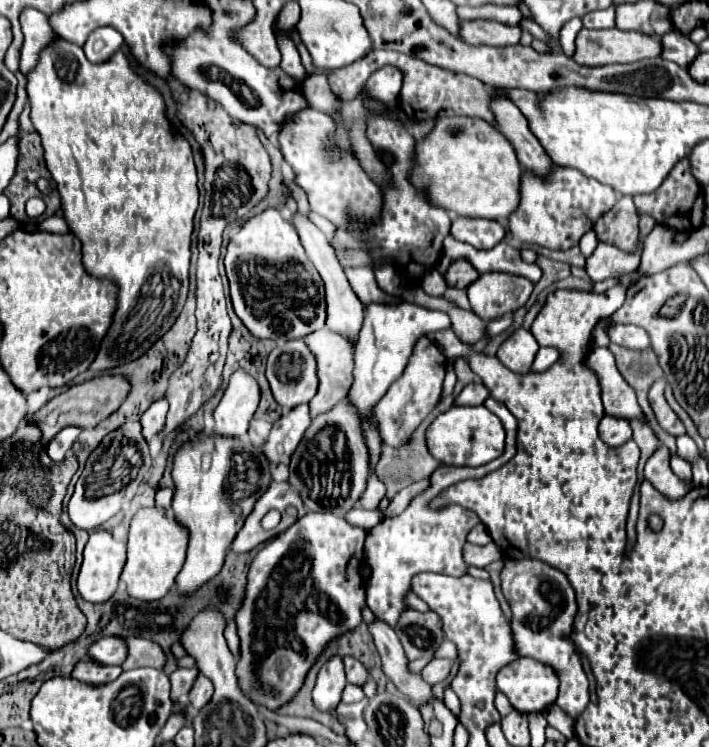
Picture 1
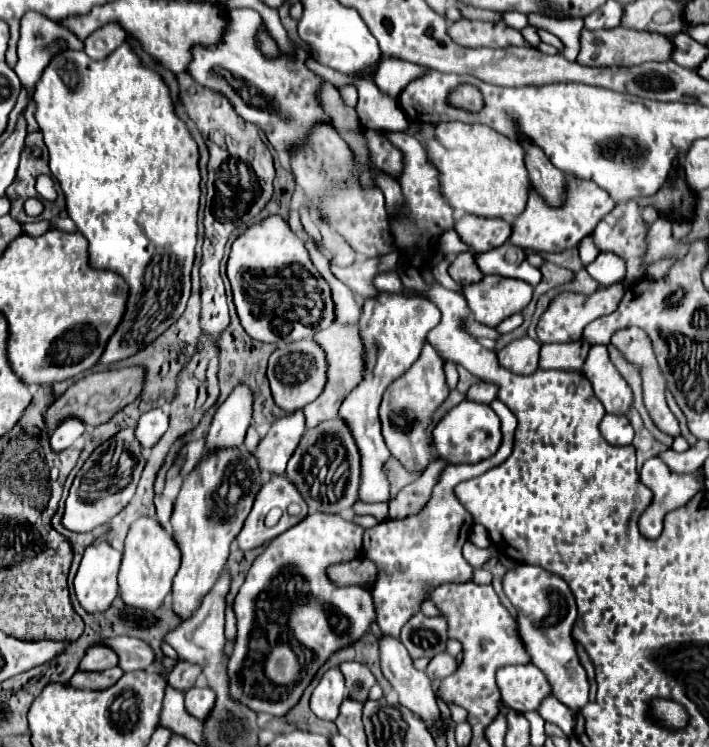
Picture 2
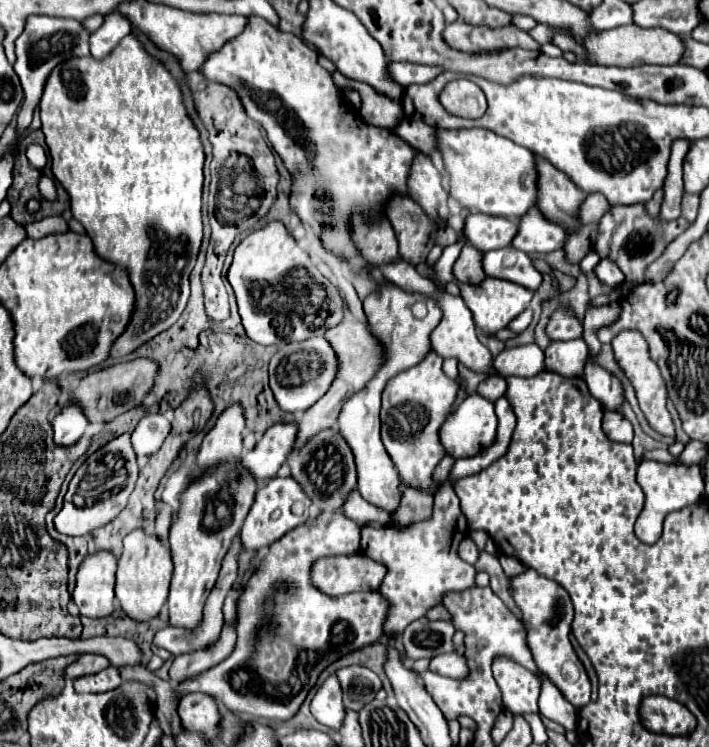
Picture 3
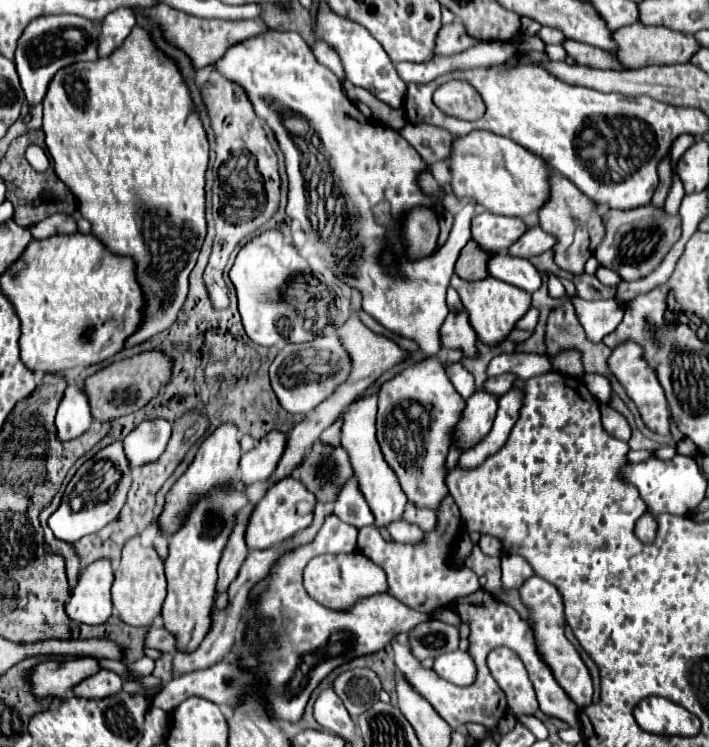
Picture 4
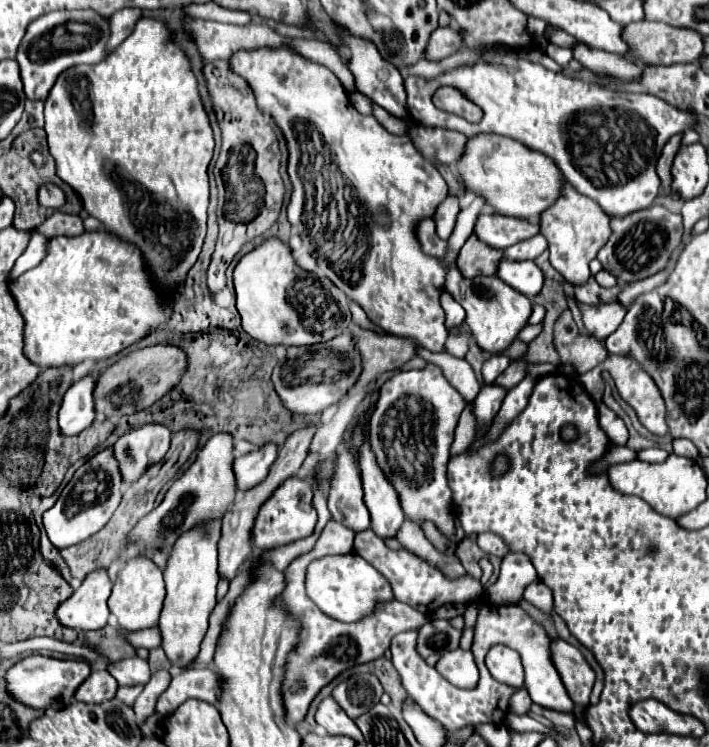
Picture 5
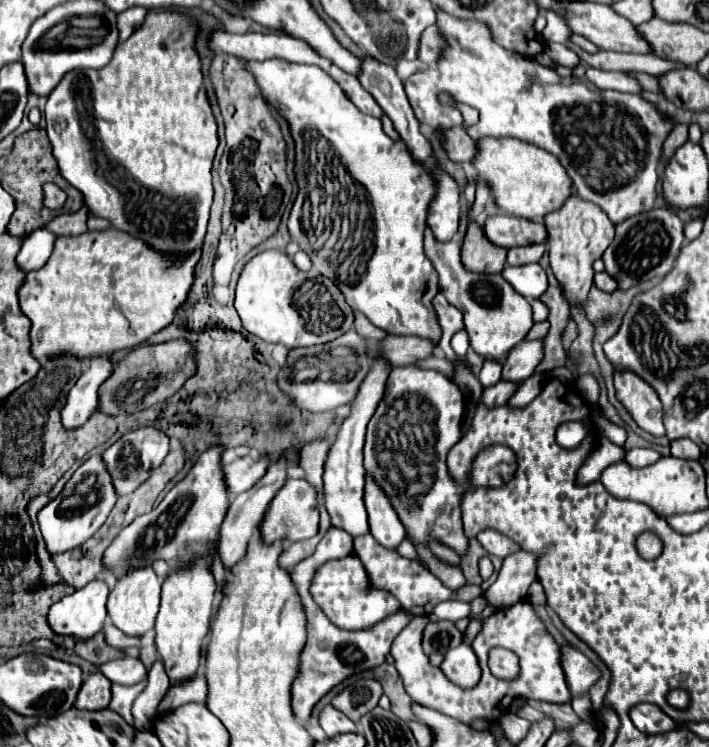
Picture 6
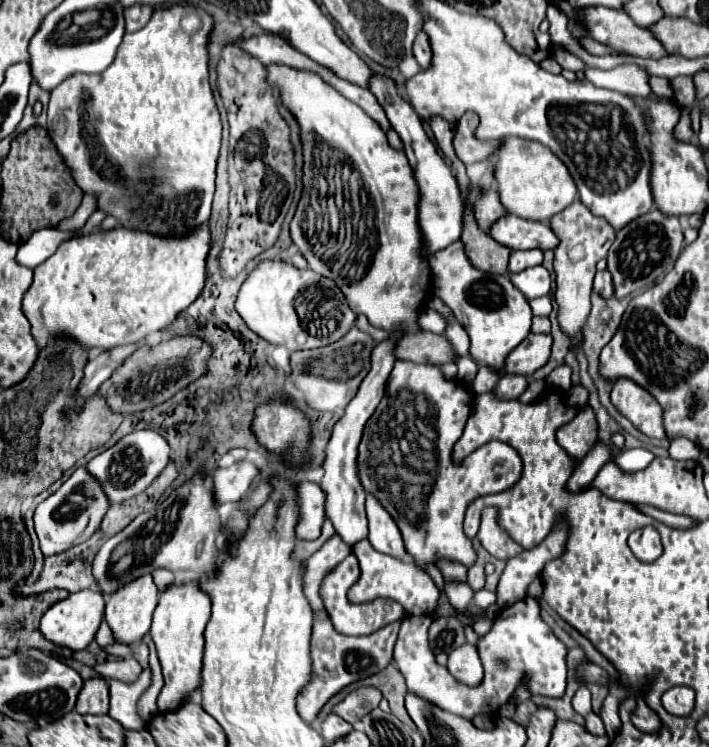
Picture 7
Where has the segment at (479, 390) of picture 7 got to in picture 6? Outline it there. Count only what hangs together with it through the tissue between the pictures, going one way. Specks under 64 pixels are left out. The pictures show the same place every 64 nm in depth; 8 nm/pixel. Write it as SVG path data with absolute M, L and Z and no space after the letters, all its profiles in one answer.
M484 362L480 374L478 374L478 382L482 384L482 388L488 388L488 386L494 386L498 380L500 380L500 364L498 362Z

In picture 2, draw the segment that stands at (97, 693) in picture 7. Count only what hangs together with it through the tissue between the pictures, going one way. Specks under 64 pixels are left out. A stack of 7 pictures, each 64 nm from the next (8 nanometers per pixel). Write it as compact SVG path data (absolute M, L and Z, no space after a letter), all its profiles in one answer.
M108 668L102 672L94 672L94 674L74 674L70 680L70 686L80 688L80 690L106 690L110 686L114 686L120 676L124 672L120 668Z

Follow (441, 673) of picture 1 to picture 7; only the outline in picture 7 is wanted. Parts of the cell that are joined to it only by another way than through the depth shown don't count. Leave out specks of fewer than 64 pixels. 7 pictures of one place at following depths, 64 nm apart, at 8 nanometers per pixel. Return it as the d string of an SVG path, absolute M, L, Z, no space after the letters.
M464 644L452 650L448 658L448 670L460 682L466 682L468 686L476 686L482 680L482 664L478 658L478 648Z

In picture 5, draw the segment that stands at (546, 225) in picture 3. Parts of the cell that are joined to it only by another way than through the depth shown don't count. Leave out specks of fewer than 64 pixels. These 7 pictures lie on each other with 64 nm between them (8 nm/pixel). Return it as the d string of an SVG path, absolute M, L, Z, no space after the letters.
M538 234L538 238L530 238L526 242L518 242L510 248L506 248L506 260L512 262L520 262L520 260L534 260L538 258L544 250L548 248L548 242L542 234Z

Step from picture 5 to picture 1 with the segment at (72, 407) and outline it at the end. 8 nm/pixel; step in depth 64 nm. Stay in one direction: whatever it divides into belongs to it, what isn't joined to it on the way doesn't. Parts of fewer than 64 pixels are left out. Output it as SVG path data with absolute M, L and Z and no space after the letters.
M66 426L62 428L50 442L48 442L48 454L54 458L54 460L62 460L66 456L66 452L72 448L74 440L78 438L82 430L76 428L76 426Z

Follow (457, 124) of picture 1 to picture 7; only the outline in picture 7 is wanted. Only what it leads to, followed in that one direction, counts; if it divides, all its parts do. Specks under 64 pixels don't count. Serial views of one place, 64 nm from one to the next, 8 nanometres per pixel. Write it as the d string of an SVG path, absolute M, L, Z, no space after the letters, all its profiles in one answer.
M508 138L504 146L498 150L494 170L502 204L514 216L522 216L526 220L540 220L548 224L554 214L562 212L566 206L570 206L570 202L578 200L578 188L566 164L540 142Z

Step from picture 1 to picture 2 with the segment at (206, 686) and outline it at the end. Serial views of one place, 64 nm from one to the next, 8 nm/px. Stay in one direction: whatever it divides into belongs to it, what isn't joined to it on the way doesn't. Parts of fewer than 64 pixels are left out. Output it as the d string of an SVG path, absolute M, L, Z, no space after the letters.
M192 686L192 690L186 690L184 694L184 706L188 714L198 718L200 722L206 722L210 716L210 710L214 708L216 694L210 688L204 686Z

